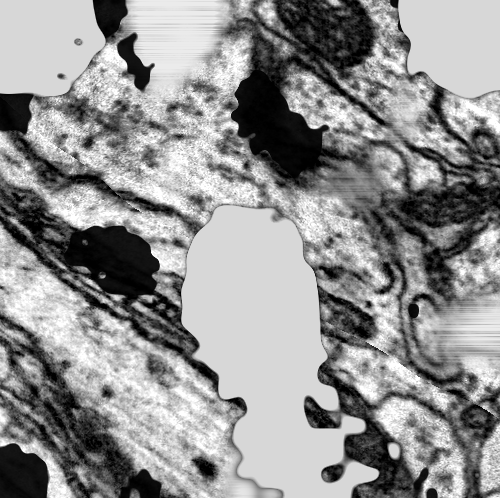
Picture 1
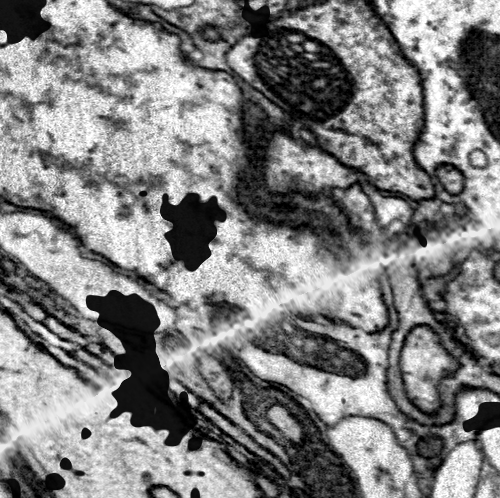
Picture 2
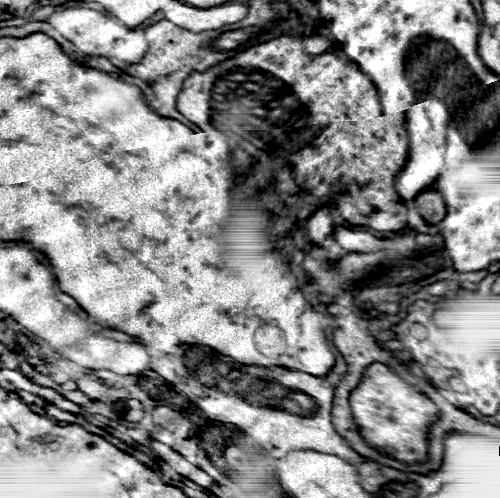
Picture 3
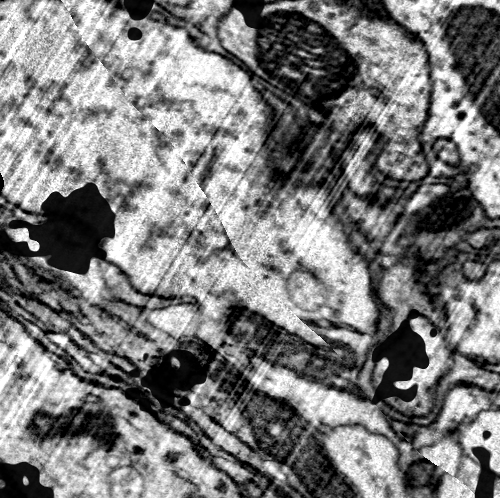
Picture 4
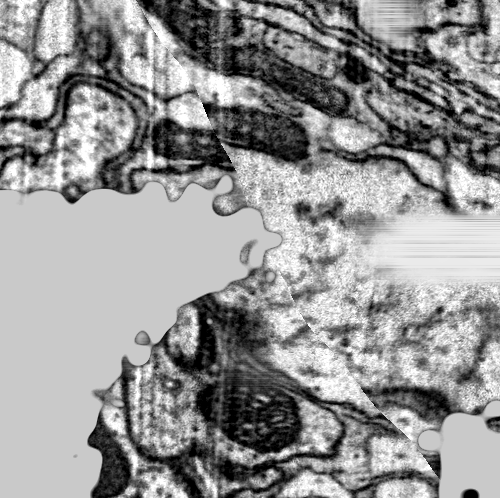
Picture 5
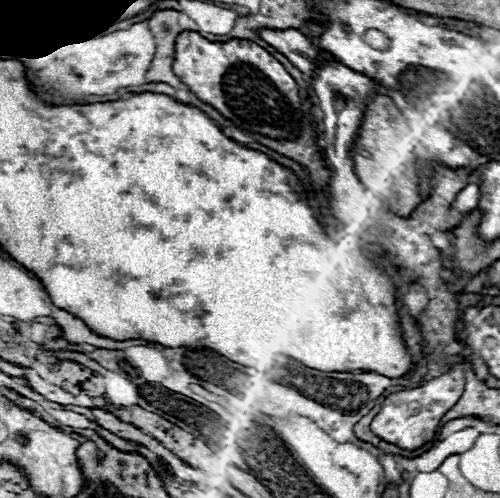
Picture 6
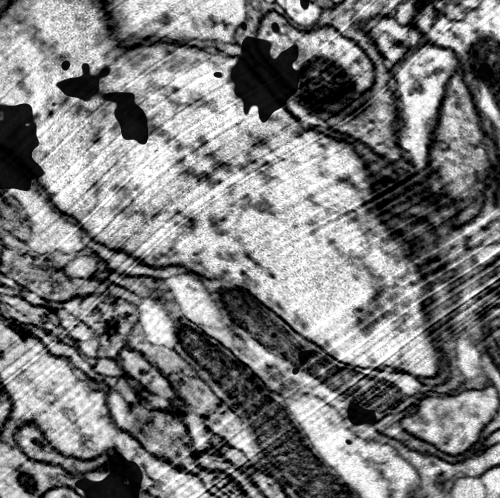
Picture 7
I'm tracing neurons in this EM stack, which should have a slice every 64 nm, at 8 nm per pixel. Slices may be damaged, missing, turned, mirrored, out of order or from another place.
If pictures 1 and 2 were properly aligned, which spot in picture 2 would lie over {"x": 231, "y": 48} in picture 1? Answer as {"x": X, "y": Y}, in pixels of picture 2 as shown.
{"x": 207, "y": 99}

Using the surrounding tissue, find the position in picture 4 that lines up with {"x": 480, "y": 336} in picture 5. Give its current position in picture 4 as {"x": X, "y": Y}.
{"x": 74, "y": 88}

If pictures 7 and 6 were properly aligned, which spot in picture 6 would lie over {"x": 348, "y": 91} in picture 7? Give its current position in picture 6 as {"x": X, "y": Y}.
{"x": 274, "y": 104}

